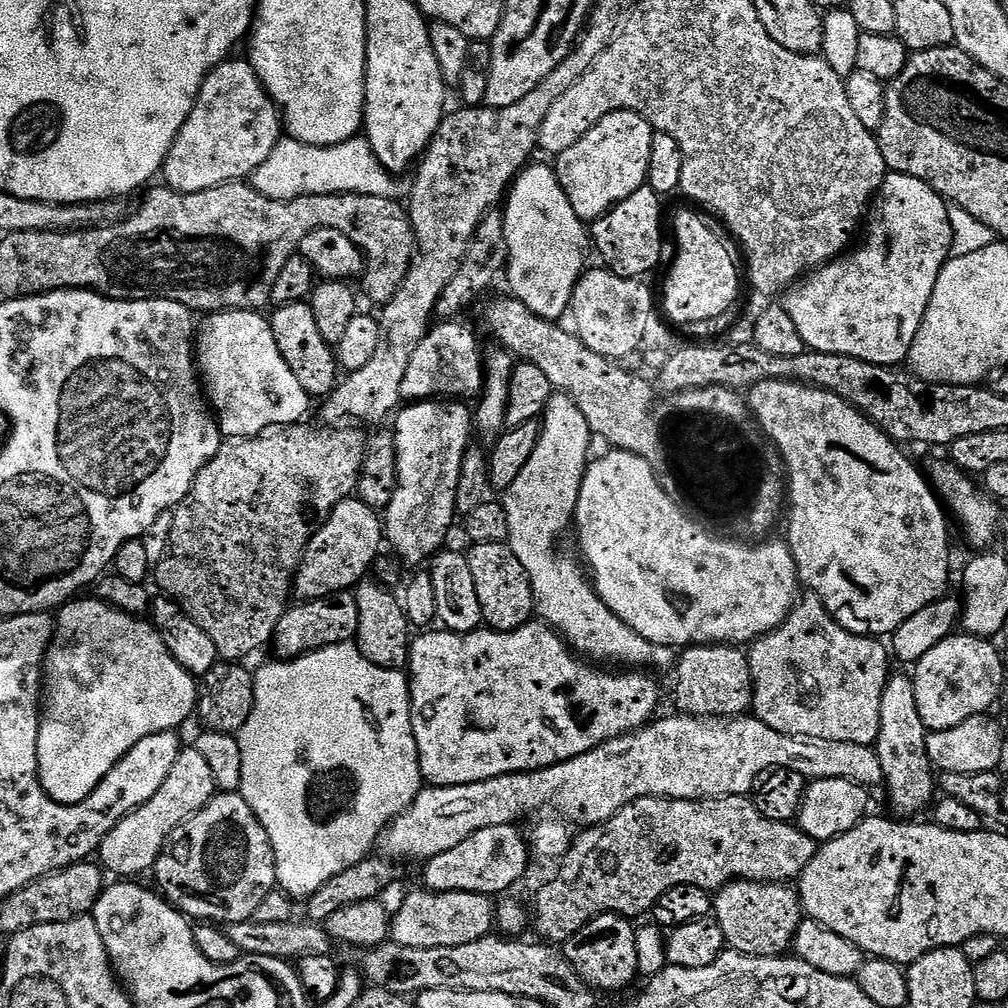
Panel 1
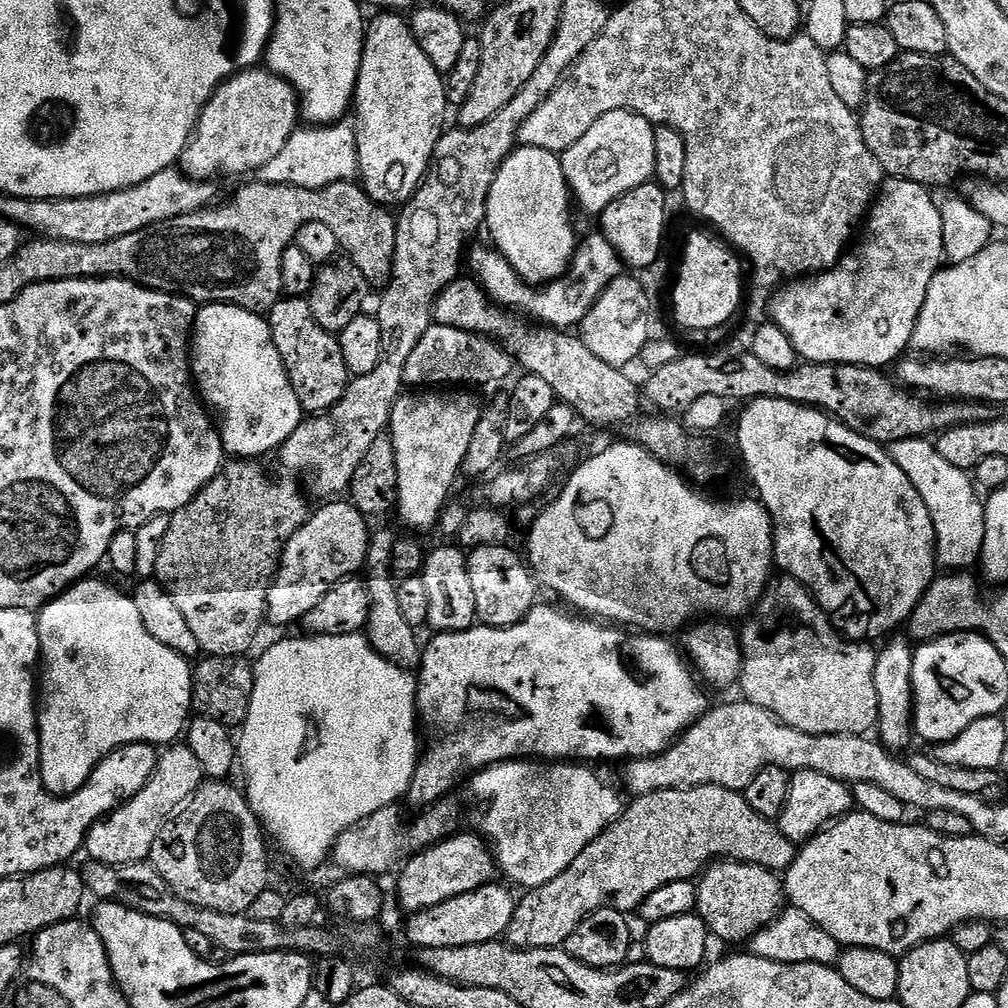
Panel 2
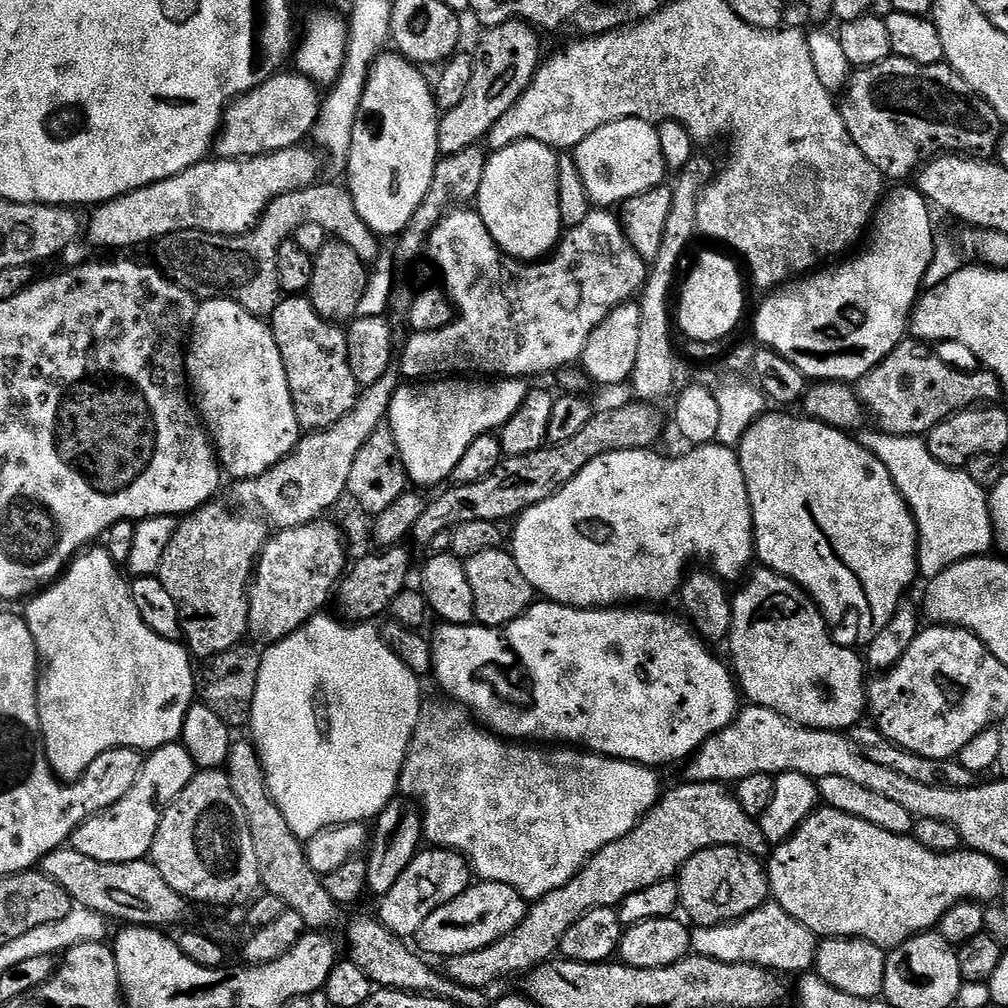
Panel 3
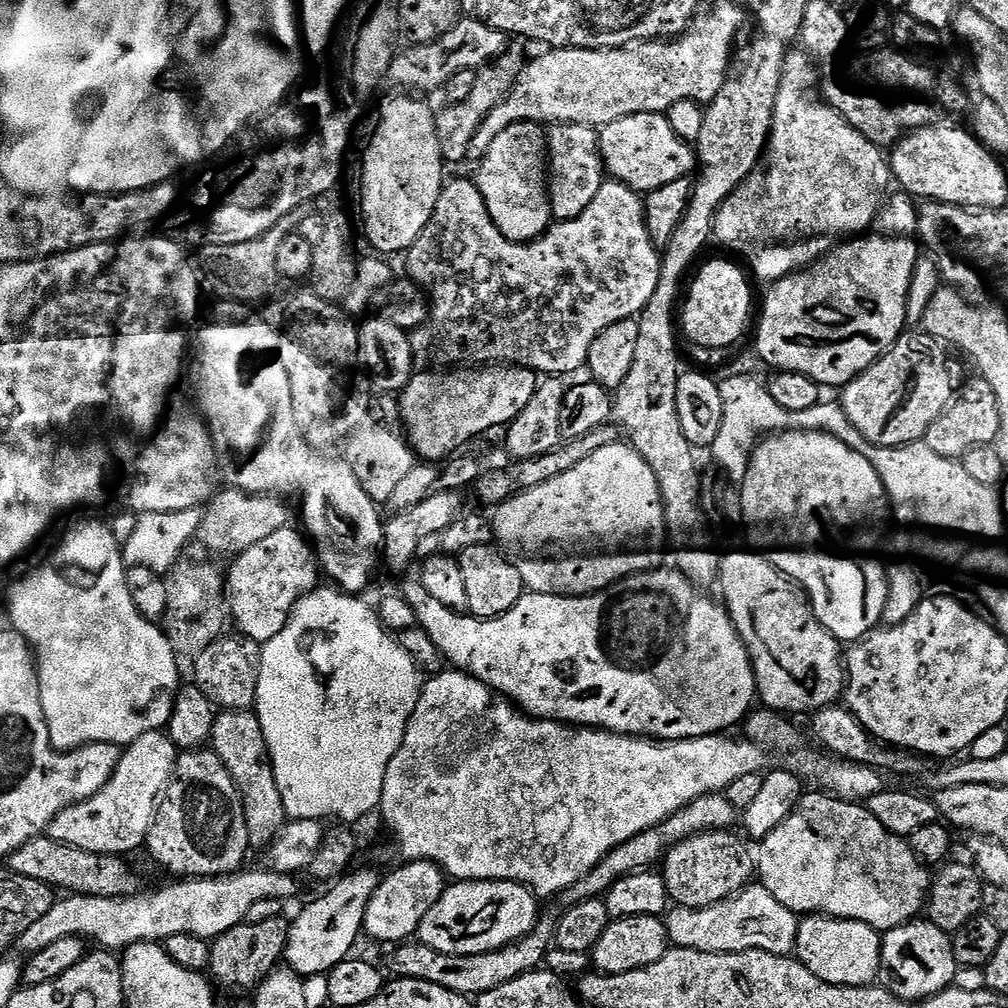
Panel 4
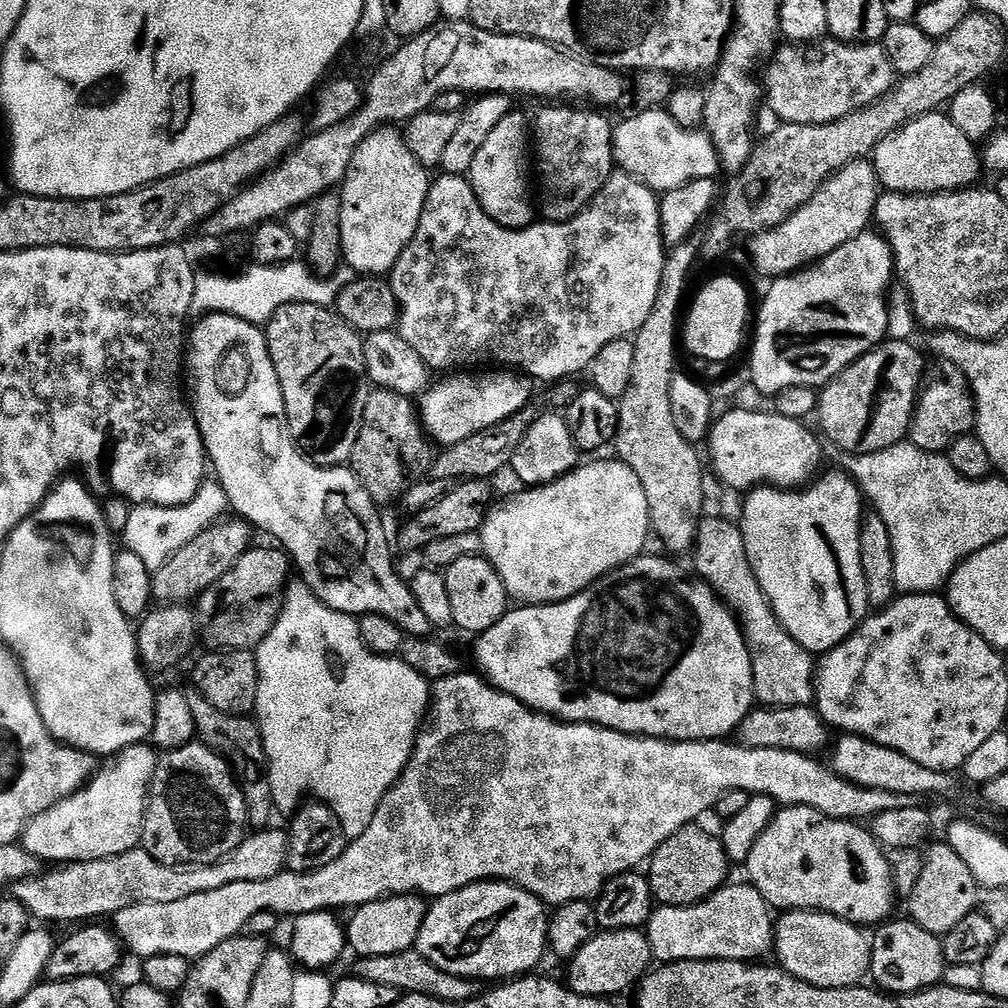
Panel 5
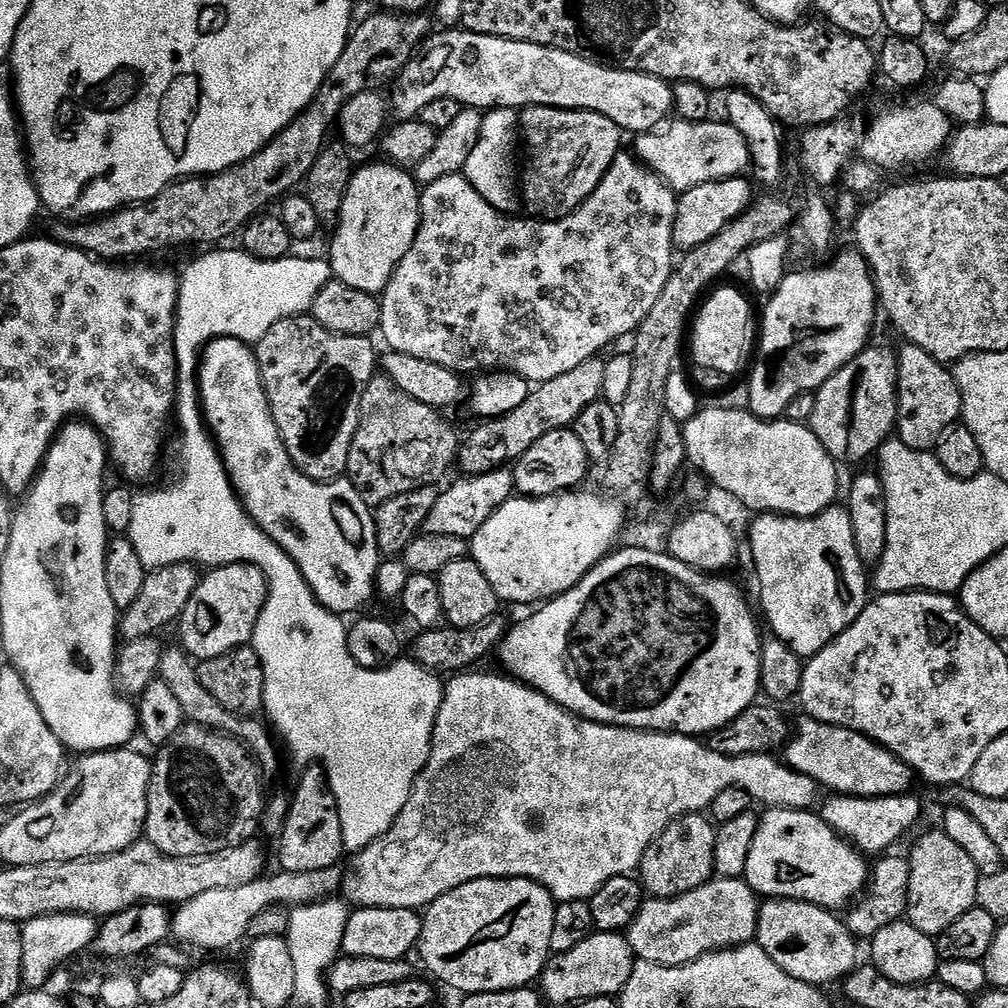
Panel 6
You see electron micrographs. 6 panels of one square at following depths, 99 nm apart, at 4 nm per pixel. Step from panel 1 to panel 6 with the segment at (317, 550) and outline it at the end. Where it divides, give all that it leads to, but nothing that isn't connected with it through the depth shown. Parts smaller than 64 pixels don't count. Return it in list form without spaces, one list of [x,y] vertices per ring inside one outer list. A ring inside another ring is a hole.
[[[221,564],[209,572],[212,573],[201,579],[190,602],[186,602],[186,610],[178,621],[179,643],[196,662],[218,658],[218,654],[245,647],[251,641],[268,597],[268,580],[258,566]]]

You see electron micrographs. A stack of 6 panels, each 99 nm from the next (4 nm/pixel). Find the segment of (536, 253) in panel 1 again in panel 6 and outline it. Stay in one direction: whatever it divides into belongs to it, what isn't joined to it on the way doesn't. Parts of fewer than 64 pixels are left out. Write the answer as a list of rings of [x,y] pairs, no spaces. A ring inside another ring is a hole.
[[[494,108],[484,116],[482,134],[466,158],[462,175],[494,206],[494,210],[505,214],[516,214],[521,211],[522,197],[518,183],[518,160],[516,164],[516,144],[518,148],[518,129],[520,112],[515,108]]]

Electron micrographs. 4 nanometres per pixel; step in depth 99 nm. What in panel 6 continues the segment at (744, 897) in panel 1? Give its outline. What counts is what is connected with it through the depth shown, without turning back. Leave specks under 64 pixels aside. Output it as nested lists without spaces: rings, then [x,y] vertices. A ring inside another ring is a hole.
[[[689,814],[672,820],[656,843],[646,850],[640,863],[638,879],[645,893],[657,900],[674,899],[713,879],[716,829],[717,825],[704,814]]]

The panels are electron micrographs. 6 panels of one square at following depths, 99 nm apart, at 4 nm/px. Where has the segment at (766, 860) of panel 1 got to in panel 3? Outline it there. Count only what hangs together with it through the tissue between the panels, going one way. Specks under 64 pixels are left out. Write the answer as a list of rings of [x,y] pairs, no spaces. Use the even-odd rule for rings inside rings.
[[[683,783],[677,788],[670,789],[669,792],[667,789],[656,801],[656,805],[634,826],[634,830],[630,830],[630,834],[626,834],[622,838],[618,838],[618,842],[610,842],[610,846],[598,850],[598,854],[591,856],[584,863],[580,872],[574,874],[574,878],[570,878],[570,882],[566,882],[566,886],[558,886],[558,890],[550,890],[550,894],[535,901],[525,911],[519,926],[510,930],[510,934],[498,938],[482,950],[447,957],[446,975],[448,979],[467,988],[488,990],[491,984],[496,984],[499,980],[506,979],[507,976],[518,975],[517,977],[519,977],[521,974],[531,972],[538,965],[553,959],[554,953],[560,947],[560,939],[564,937],[566,930],[570,930],[570,926],[574,926],[574,922],[578,922],[578,918],[582,918],[595,908],[616,908],[630,894],[634,894],[646,886],[654,886],[654,882],[673,879],[686,861],[707,848],[741,848],[743,852],[751,852],[757,858],[763,857],[769,851],[770,845],[762,834],[757,817],[746,814],[746,810],[742,810],[742,806],[736,801],[735,795],[729,789],[728,792],[724,789],[727,787],[723,783]]]

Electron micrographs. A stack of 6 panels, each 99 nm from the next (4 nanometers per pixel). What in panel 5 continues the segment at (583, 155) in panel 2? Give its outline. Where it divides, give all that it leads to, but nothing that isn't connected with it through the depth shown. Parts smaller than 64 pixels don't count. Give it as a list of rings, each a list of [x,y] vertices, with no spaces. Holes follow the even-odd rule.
[[[660,106],[640,111],[644,112],[615,125],[612,158],[619,171],[641,180],[657,194],[678,190],[678,186],[686,186],[695,180],[710,180],[721,175],[720,154],[707,132],[678,126],[678,122],[674,122],[668,111]]]

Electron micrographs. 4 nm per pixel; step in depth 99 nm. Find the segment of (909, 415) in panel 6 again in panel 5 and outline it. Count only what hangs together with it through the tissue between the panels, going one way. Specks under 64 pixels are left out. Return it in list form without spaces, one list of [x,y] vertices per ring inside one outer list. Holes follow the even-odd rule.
[[[940,358],[935,361],[937,364],[930,368],[930,375],[923,385],[922,391],[916,402],[916,410],[912,413],[912,431],[910,433],[910,443],[918,446],[927,452],[937,454],[943,453],[955,440],[969,435],[976,426],[976,396],[972,392],[970,382],[954,362]]]

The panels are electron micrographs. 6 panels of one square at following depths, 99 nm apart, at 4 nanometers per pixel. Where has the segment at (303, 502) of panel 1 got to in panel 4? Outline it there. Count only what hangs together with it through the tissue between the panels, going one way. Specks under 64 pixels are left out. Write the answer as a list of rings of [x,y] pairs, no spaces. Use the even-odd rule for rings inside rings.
[[[177,563],[172,571],[167,573],[166,610],[162,621],[162,631],[168,639],[177,657],[194,658],[206,650],[215,640],[225,635],[226,624],[226,580],[212,564],[182,564]]]

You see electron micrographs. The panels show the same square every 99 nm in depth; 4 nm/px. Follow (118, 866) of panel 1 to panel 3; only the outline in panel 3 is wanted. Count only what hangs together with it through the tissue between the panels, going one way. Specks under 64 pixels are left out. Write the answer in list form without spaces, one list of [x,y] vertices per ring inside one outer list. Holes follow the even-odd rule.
[[[183,743],[151,749],[144,756],[138,780],[134,786],[130,786],[130,790],[126,790],[126,798],[82,822],[82,826],[76,828],[70,846],[78,850],[78,854],[86,854],[86,858],[94,858],[94,862],[103,864],[145,859],[151,853],[165,808],[174,802],[174,798],[178,798],[178,794],[182,794],[182,790],[186,790],[186,786],[190,786],[197,771],[196,763],[190,758]]]

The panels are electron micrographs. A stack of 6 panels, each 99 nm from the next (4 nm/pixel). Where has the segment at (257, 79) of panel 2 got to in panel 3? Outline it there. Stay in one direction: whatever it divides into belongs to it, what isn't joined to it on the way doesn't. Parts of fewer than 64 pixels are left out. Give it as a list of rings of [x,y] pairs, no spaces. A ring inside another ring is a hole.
[[[292,70],[273,74],[243,96],[237,96],[225,108],[224,119],[214,141],[215,155],[229,160],[244,160],[248,156],[261,156],[263,152],[303,145],[307,141],[304,139],[313,135],[321,103],[321,89],[309,76]]]

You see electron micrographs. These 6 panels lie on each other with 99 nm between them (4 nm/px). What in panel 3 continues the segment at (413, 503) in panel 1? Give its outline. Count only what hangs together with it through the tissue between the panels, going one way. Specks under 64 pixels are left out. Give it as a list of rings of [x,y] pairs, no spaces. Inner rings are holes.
[[[436,378],[431,382],[408,382],[397,388],[390,402],[388,420],[409,481],[424,490],[447,481],[470,442],[503,428],[514,414],[518,414],[518,406],[522,406],[530,391],[529,385],[524,384],[527,383],[520,378]]]

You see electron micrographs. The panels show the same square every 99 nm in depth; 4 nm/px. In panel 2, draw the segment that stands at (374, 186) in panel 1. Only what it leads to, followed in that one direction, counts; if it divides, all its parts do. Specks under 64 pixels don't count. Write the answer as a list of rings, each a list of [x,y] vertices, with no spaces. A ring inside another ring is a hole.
[[[345,118],[335,124],[320,126],[300,126],[282,146],[282,150],[258,176],[266,184],[289,184],[295,188],[325,188],[343,180],[352,182],[360,171],[358,146],[356,145],[356,125]]]

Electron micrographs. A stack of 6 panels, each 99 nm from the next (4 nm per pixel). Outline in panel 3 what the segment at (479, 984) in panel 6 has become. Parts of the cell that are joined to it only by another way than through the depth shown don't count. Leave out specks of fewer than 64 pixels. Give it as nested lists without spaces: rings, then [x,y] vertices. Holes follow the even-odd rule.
[[[476,882],[458,898],[446,902],[446,906],[438,906],[438,910],[434,910],[434,914],[430,914],[426,922],[422,922],[414,940],[415,943],[420,943],[419,951],[429,957],[461,956],[474,950],[482,950],[498,938],[510,934],[510,930],[514,930],[522,922],[525,911],[524,897],[517,894],[510,886]]]

